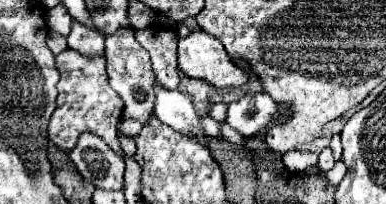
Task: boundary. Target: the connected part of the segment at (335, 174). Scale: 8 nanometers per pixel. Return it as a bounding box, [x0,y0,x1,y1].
[325,161,347,185]

